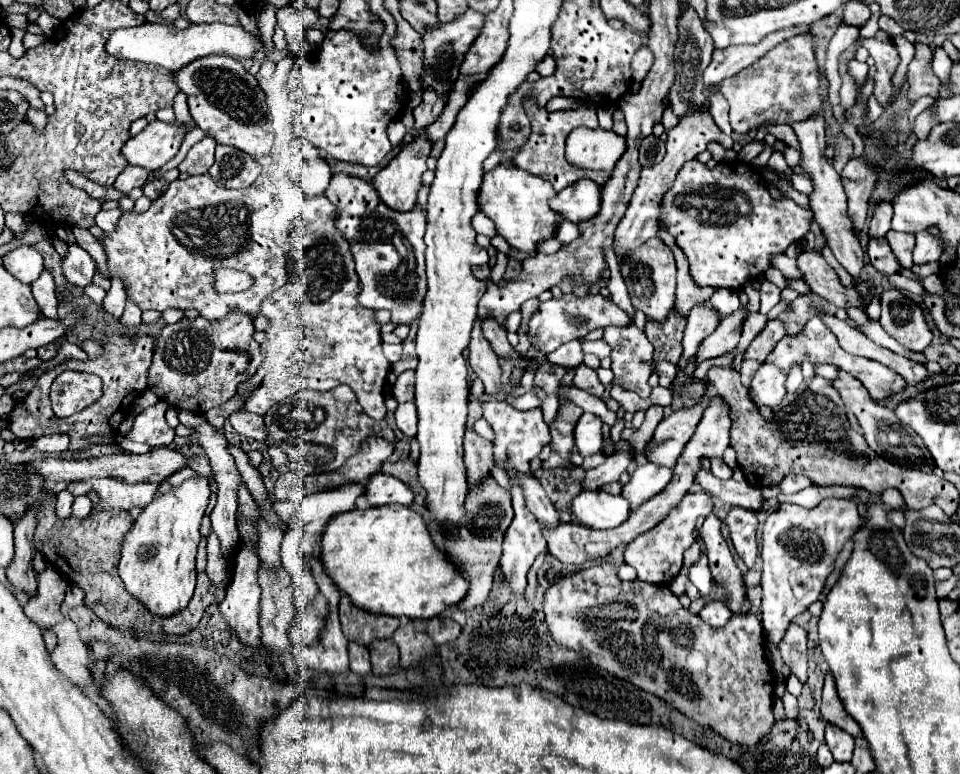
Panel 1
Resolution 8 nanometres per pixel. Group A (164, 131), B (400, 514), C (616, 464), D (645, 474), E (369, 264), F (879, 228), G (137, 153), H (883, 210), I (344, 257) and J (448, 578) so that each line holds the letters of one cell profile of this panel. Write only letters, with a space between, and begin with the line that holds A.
A G
B J
C
D
E
F H
I

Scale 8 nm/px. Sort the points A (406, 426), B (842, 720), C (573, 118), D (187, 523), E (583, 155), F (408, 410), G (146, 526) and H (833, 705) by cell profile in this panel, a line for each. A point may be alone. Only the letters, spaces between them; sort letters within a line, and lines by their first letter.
A F
B H
C
D G
E

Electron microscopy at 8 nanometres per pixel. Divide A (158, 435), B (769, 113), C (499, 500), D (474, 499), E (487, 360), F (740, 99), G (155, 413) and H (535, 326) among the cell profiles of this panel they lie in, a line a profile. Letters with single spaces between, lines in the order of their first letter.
A G
B F
C D
E
H

